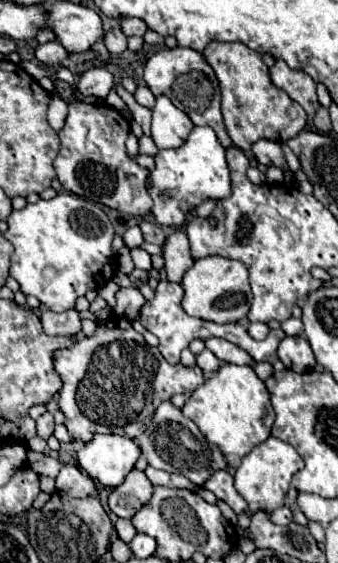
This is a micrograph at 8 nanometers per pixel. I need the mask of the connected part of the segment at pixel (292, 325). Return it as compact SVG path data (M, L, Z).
M291 317L281 323L281 329L285 331L285 335L303 335L303 321Z

